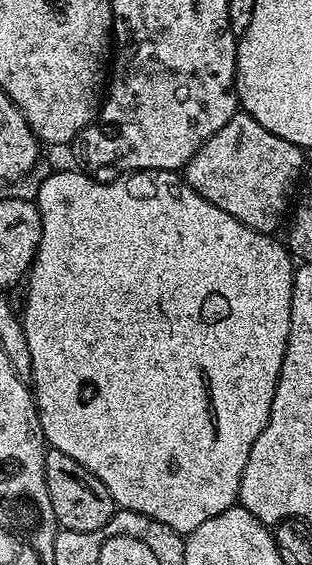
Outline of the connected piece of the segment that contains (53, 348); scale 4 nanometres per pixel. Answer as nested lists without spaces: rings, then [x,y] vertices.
[[[148,168],[131,171],[127,176],[130,176],[127,180],[110,180],[107,184],[97,184],[92,177],[85,176],[82,172],[54,172],[51,176],[44,177],[42,185],[38,188],[36,203],[42,215],[43,234],[40,238],[38,252],[35,254],[28,275],[24,280],[24,285],[26,284],[26,305],[20,308],[22,329],[28,338],[28,354],[30,355],[28,380],[32,385],[34,405],[38,408],[42,433],[46,436],[46,443],[50,448],[60,450],[60,454],[80,462],[80,466],[84,466],[89,472],[96,474],[96,478],[100,478],[100,482],[104,482],[104,486],[108,486],[115,505],[119,509],[131,514],[147,516],[156,522],[164,522],[164,526],[172,526],[172,530],[189,534],[192,530],[196,530],[196,526],[201,526],[204,522],[208,522],[208,518],[216,518],[216,514],[235,507],[238,500],[238,487],[242,481],[242,471],[248,462],[250,451],[256,442],[256,438],[260,438],[260,434],[266,429],[266,423],[272,410],[272,398],[276,394],[276,386],[278,385],[284,354],[288,346],[296,264],[283,241],[281,244],[280,241],[274,240],[278,238],[273,235],[258,232],[255,228],[244,226],[244,222],[232,218],[232,214],[212,206],[212,202],[200,198],[200,194],[196,194],[196,190],[189,188],[185,179],[178,172],[161,172],[159,168]]]

